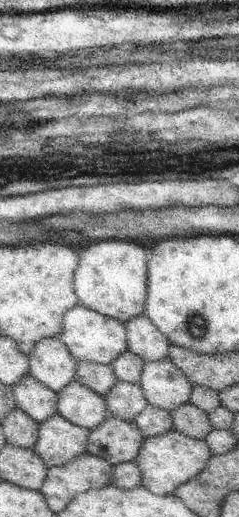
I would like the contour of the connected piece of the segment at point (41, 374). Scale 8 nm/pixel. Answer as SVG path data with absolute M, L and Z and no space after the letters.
M59 336L44 337L29 355L29 375L58 394L75 380L78 363Z

